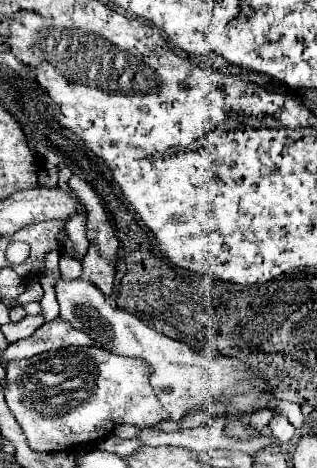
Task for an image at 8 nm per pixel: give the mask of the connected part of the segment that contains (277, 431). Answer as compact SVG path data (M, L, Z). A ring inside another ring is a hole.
M274 416L272 422L268 424L268 430L270 430L270 436L272 436L278 444L284 444L284 442L292 440L296 428L288 422L286 416Z

